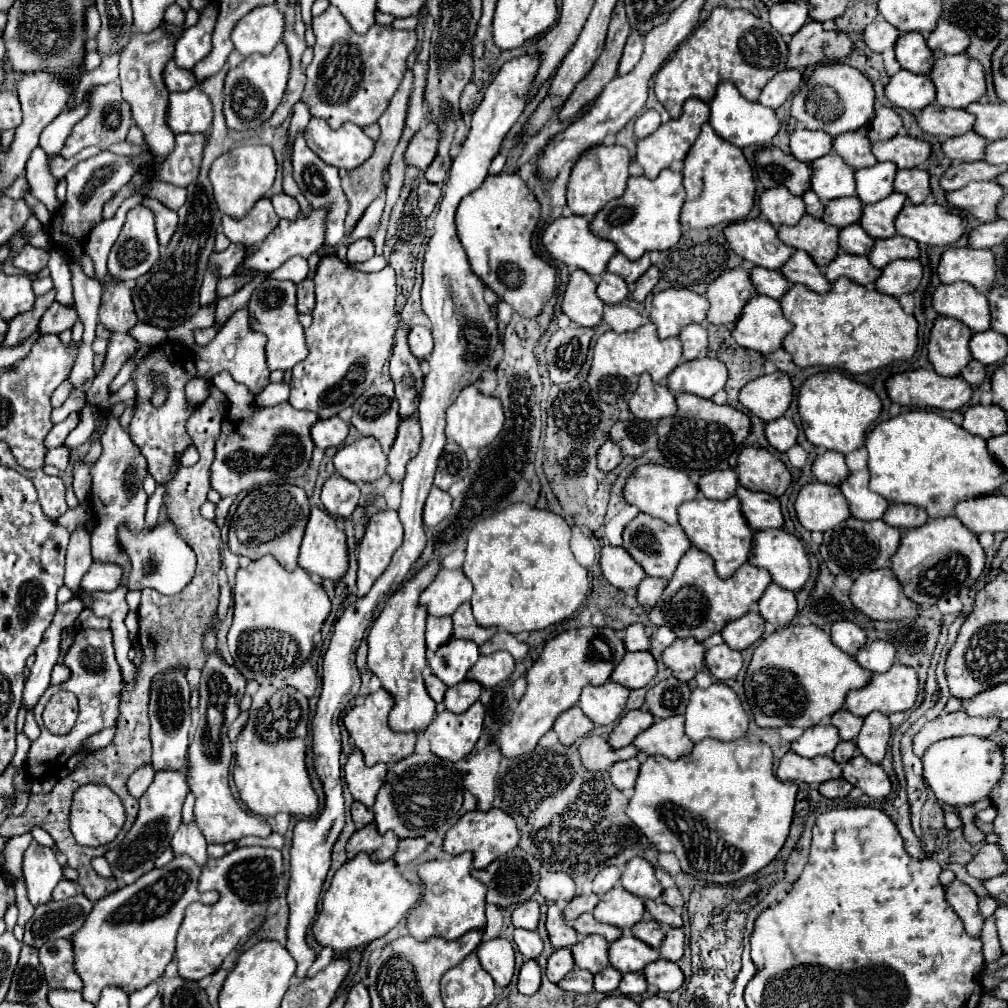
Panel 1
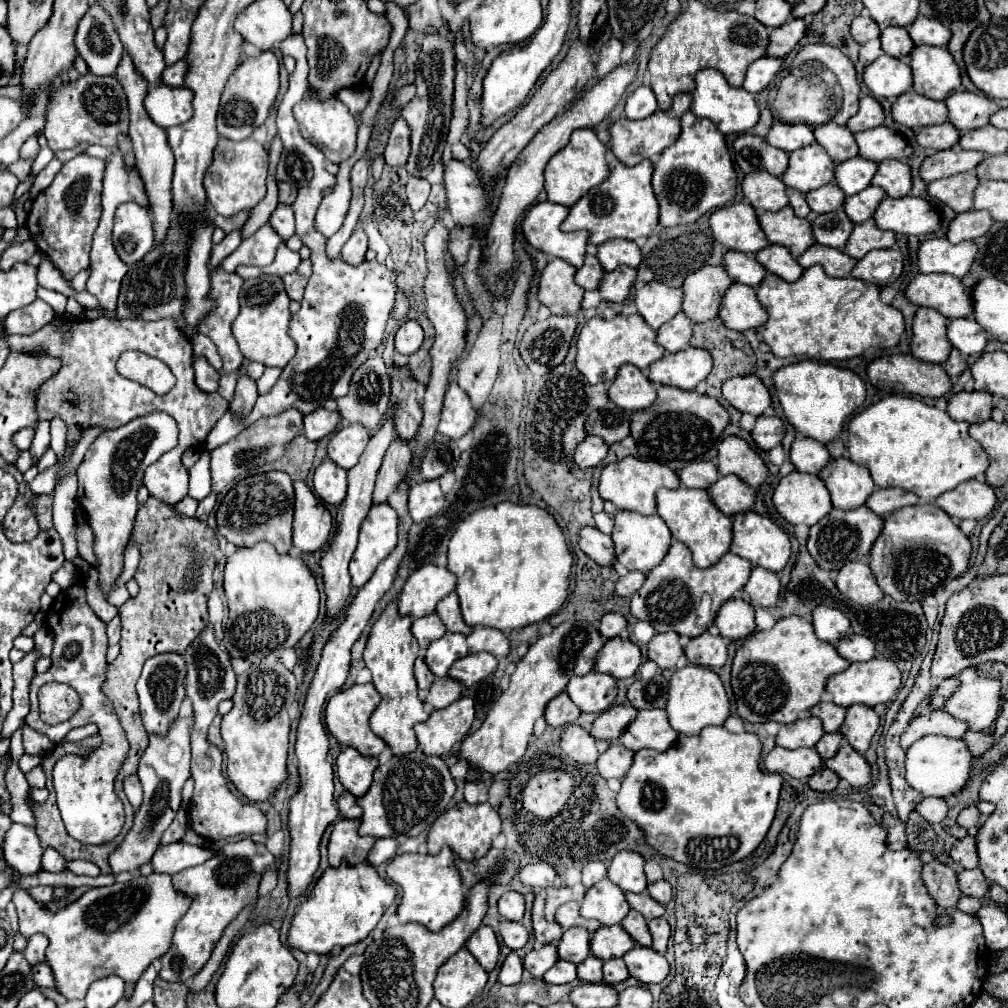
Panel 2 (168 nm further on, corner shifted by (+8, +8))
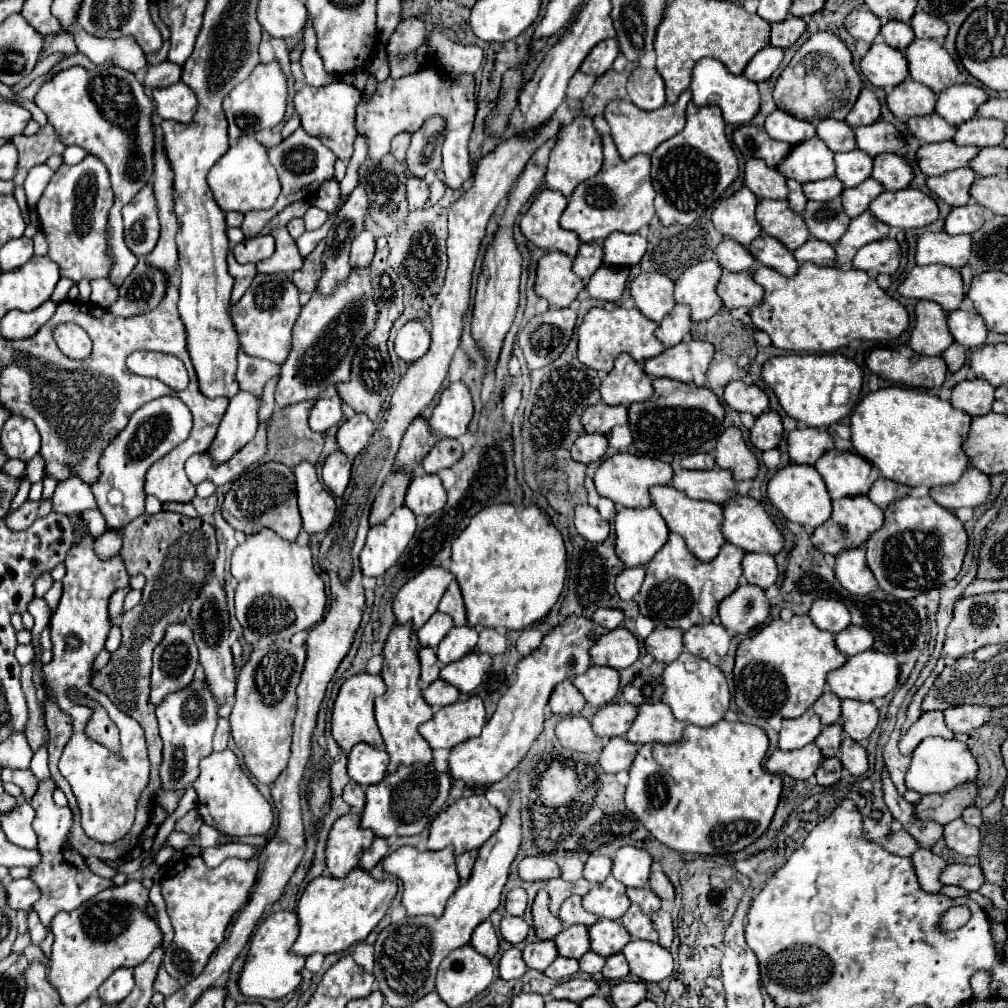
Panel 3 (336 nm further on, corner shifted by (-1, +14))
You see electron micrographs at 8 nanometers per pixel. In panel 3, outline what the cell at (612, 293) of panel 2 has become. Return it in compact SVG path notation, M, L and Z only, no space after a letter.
M601 266L601 270L597 270L589 280L587 292L591 294L591 298L597 300L617 302L627 286L627 278L629 278L627 266Z

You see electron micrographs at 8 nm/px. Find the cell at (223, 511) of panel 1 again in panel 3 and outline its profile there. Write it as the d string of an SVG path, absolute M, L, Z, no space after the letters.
M213 494L213 496L209 496L209 498L199 498L199 496L195 496L191 502L193 502L195 510L199 512L199 516L209 518L209 516L215 512L215 508L217 508L217 494Z

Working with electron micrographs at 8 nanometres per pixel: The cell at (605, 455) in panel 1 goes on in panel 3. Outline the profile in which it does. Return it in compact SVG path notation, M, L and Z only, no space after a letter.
M583 434L575 440L575 444L571 448L571 454L577 462L589 464L589 462L595 462L595 460L603 458L607 446L609 446L609 442L603 434Z

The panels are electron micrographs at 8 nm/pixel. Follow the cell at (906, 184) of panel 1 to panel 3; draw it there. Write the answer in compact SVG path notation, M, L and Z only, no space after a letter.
M879 154L873 158L873 178L885 190L903 190L913 182L913 168L907 158L897 154Z

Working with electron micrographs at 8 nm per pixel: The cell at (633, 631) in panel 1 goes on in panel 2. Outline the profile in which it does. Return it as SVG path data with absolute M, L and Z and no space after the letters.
M604 614L600 624L596 626L596 630L600 632L600 636L604 640L610 640L610 638L616 638L616 636L624 636L626 634L626 618L620 616L620 614Z

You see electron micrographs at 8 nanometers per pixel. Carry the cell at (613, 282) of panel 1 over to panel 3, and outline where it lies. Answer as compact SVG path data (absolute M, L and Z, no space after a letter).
M599 242L581 244L579 254L573 260L573 272L583 278L585 282L597 272L597 268L603 264L603 248Z

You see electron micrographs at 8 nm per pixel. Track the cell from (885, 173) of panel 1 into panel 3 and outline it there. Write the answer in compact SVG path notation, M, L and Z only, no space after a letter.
M861 150L835 154L835 164L837 164L835 176L847 188L855 188L861 182L865 182L871 176L871 170L873 170L873 158L867 156L865 152L861 152Z

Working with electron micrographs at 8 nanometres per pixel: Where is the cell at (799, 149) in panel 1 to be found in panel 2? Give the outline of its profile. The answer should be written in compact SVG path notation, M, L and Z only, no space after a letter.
M774 120L766 142L774 148L794 152L798 148L804 148L814 142L814 134L806 124L780 124L780 120Z

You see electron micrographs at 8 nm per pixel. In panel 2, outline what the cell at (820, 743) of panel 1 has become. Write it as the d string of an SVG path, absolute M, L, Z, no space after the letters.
M814 716L808 718L800 718L788 726L780 726L780 732L776 736L776 744L788 750L796 750L802 746L814 748L816 742L822 738L824 730L820 720L816 720Z

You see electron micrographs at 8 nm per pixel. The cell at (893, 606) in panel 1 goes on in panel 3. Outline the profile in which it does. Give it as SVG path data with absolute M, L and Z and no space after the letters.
M863 546L857 550L845 550L837 556L835 576L851 594L871 594L877 588L877 580L865 562Z

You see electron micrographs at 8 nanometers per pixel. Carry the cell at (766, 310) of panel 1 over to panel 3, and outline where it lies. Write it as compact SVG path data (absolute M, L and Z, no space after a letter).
M725 272L721 276L717 292L729 310L735 310L735 308L751 310L753 306L761 306L763 302L761 286L757 286L753 276L747 272L739 272L739 274Z

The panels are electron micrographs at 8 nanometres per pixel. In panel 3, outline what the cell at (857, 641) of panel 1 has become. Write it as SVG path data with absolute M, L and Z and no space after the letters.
M817 598L817 602L813 602L809 610L809 616L813 618L817 628L827 630L831 634L839 634L851 624L851 614L847 606L833 598Z

